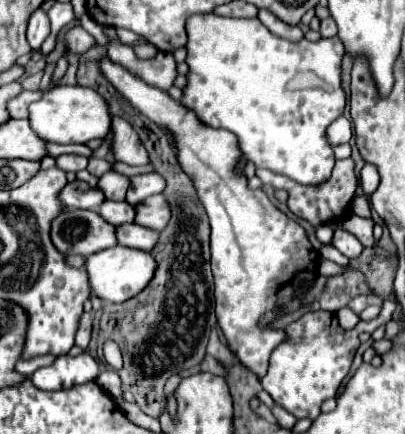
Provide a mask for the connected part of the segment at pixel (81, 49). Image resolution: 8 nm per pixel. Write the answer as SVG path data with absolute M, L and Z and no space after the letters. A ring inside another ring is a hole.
M74 27L68 35L66 35L66 47L70 51L76 53L86 53L88 49L92 49L96 45L94 37L90 33L86 33L82 27Z

